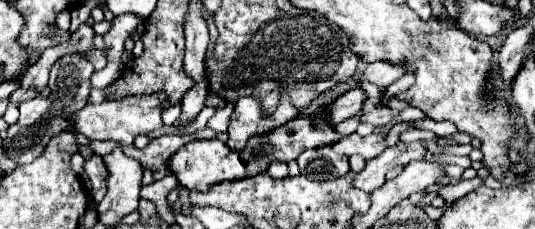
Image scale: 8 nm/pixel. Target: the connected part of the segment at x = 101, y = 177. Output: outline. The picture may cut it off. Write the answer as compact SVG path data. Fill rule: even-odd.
M98 155L98 157L92 157L86 161L86 173L92 181L92 207L96 207L102 197L106 195L106 179L108 179L108 169L106 169L106 163L104 159Z

